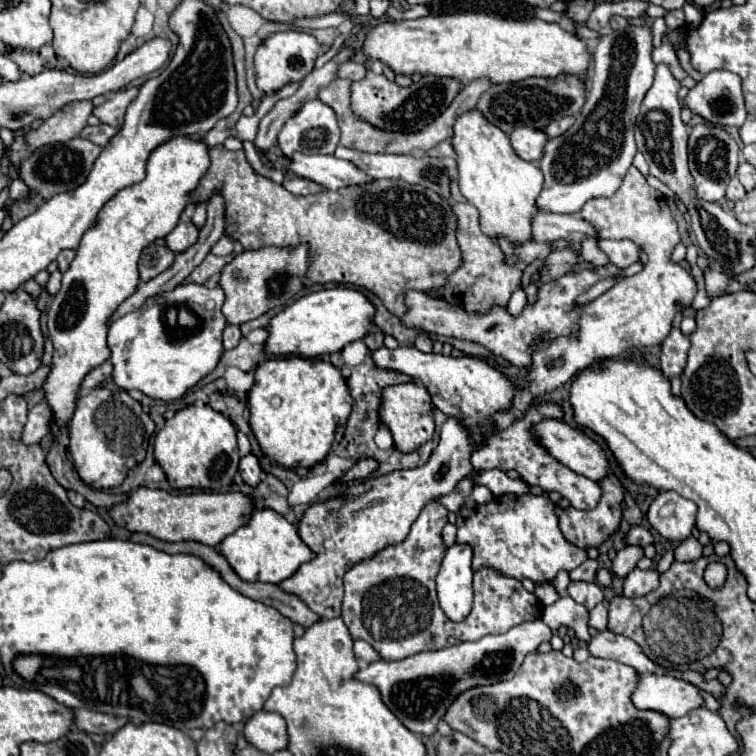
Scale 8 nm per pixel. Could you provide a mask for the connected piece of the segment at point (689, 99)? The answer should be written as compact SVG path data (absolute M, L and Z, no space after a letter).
M711 71L681 101L695 115L705 117L713 125L741 127L747 111L743 105L741 79L729 71Z

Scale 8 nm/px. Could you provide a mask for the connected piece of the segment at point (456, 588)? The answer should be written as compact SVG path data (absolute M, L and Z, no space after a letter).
M453 545L441 563L437 575L437 597L447 619L463 621L473 607L473 569L471 569L471 547Z

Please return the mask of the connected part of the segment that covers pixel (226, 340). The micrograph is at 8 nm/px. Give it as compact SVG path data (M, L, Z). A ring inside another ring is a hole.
M227 325L225 331L223 331L223 347L225 349L233 349L233 347L237 347L239 339L241 339L239 327L237 325Z

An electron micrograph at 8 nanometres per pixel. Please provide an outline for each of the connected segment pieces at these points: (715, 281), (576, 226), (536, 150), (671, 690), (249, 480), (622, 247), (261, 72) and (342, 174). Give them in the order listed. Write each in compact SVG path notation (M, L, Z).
M711 267L703 270L705 279L705 289L709 297L717 297L729 283L729 277L721 271L713 271Z
M539 211L537 219L533 219L533 239L535 241L555 241L555 239L567 239L573 243L581 243L587 237L597 239L595 227L577 217L577 215L557 215L549 211Z
M517 127L509 139L515 153L525 161L539 161L543 157L543 147L549 141L545 131L537 131L533 127Z
M637 673L637 677L637 687L631 693L631 701L637 709L651 709L673 719L703 705L697 687L679 677L665 673Z
M247 455L241 459L239 463L239 473L243 477L243 481L251 487L257 487L259 481L261 481L261 467L259 467L259 461L255 455Z
M601 239L599 241L601 251L605 251L609 255L609 259L619 267L619 269L627 269L629 265L639 261L639 249L635 243L629 243L629 239L623 241L609 241L609 239Z
M281 31L271 35L269 39L265 39L257 53L255 53L255 73L257 73L257 87L265 93L265 95L273 95L277 93L281 87L289 85L289 83L297 83L303 81L317 59L317 51L319 51L319 43L317 39L307 33L307 31Z
M293 155L289 167L299 177L311 179L331 191L373 181L373 177L369 177L355 163L337 159L335 155Z

